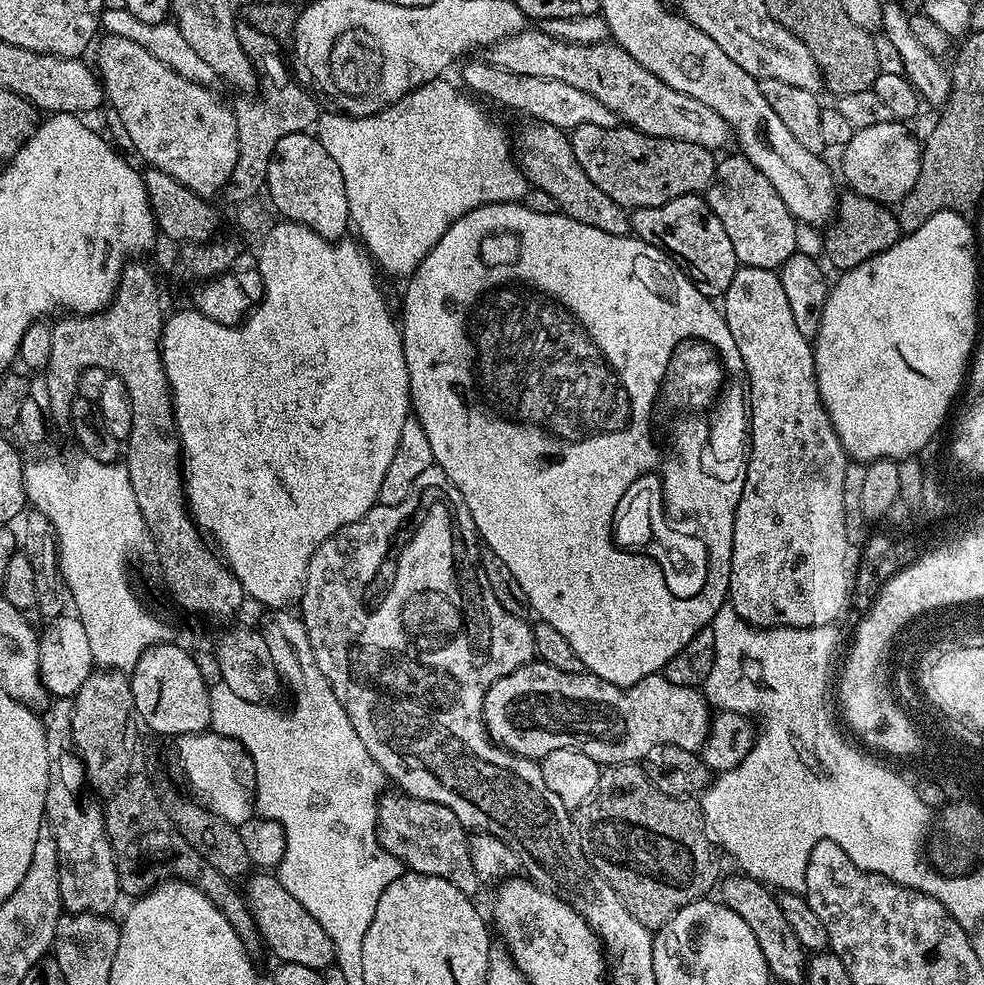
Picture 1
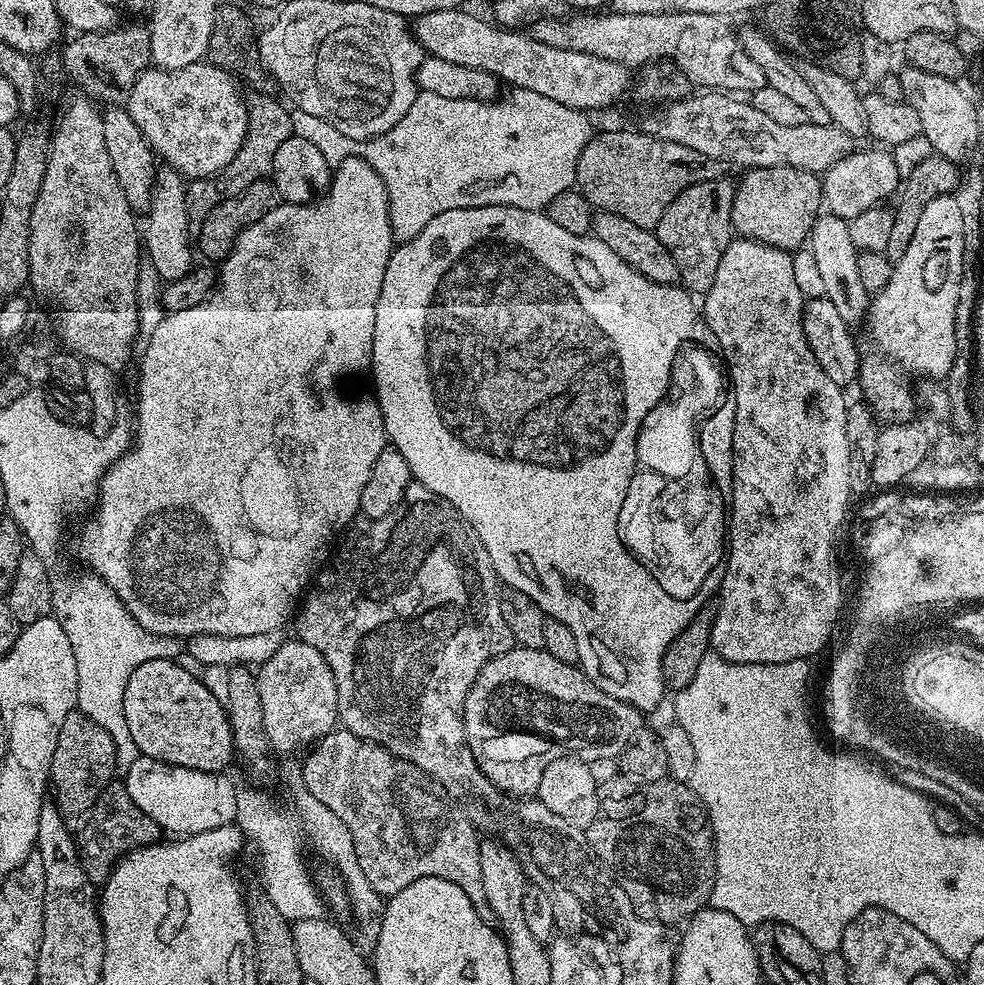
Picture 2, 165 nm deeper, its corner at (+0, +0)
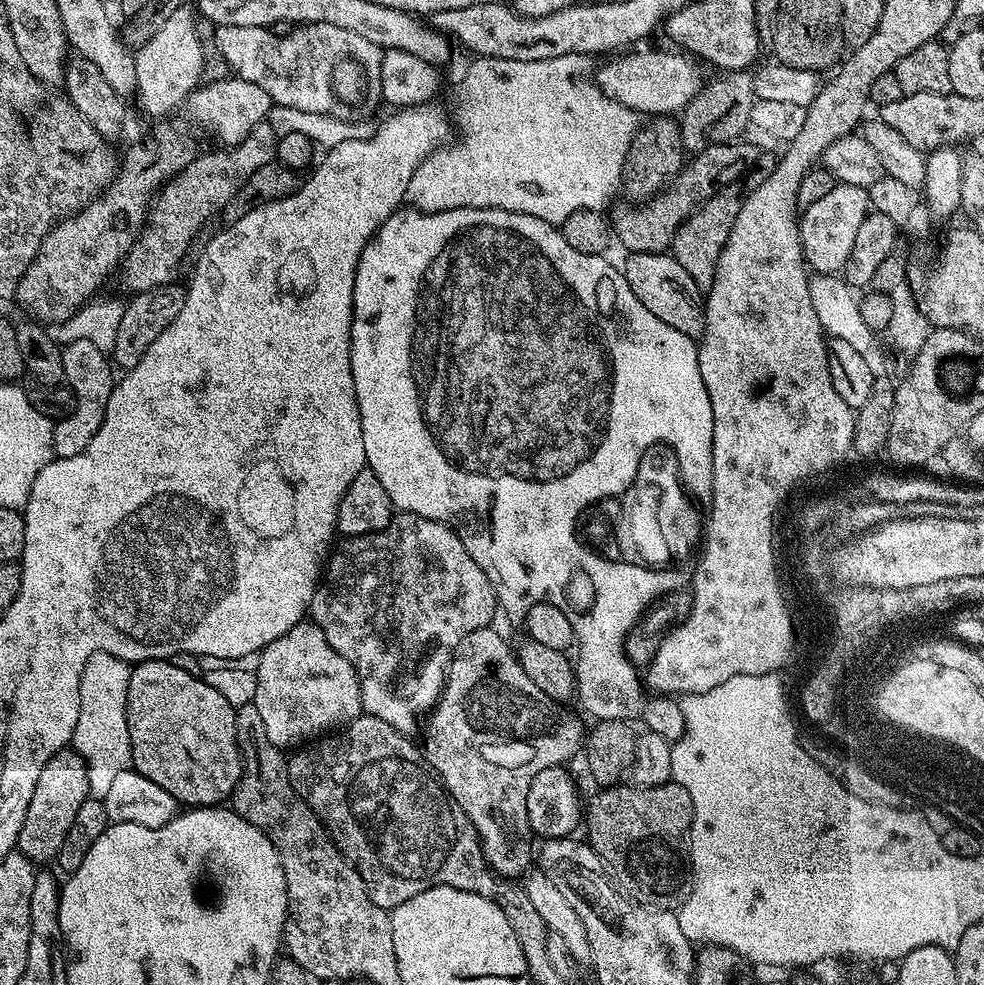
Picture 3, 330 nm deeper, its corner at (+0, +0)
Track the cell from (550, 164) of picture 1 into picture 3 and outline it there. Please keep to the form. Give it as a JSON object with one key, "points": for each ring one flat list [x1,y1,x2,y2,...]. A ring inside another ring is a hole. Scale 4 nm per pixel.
{"points":[[634,252,622,264,622,271,630,290,654,314,654,318,662,318,666,326,674,326,674,330,682,330,682,334,699,338,704,334,704,306,700,287,678,266,678,262,668,252]]}

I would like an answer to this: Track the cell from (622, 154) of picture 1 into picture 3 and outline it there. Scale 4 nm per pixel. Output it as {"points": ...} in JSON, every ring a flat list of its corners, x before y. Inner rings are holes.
{"points":[[744,143,712,144,706,150,695,153,677,173,671,185,657,196,637,204,617,203,611,209,610,223,618,244,620,240,621,246,628,248,629,253,668,252,674,234,680,229,684,219,704,201,710,199,718,189,739,181,759,161,761,149]]}

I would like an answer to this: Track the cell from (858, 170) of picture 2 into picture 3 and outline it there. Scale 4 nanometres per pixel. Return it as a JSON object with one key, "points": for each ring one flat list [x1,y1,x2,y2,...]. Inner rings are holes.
{"points":[[837,183,830,190,830,194,822,194,818,202,807,205,803,211,798,223,800,245,804,248,807,267,816,274,839,273,846,258,850,258,850,249,854,247,858,226,862,226,870,211,868,189]]}

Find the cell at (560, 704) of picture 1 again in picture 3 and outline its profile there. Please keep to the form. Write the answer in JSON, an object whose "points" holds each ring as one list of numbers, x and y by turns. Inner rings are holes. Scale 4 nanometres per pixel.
{"points":[[495,627,479,628,474,630,474,634,470,634,456,649,456,655,452,657,452,661,448,663,448,677,444,680,444,689,440,695,440,701,436,707,432,709,427,717,426,724,428,729,424,732,424,744,422,743,422,751,428,765,432,767,433,772,440,777,440,781,444,783,444,788,454,798,454,802,466,814,466,818,474,826,474,830,480,839,482,846,482,854,486,858,486,862,496,871,497,876,501,878,520,878,529,871,530,865,534,860,534,844,532,848,532,840,534,841,534,833,530,826,530,818,526,814,526,806,522,803,526,798,526,794,530,790,530,782,534,778,534,774,538,774,538,770,546,770,557,766,567,765,568,759,575,754,576,751,583,749,586,744,586,724,579,720,572,712,559,712,561,710,553,700,542,692,526,676,522,666,517,660,517,653,514,651,513,645,508,645,498,633]]}

